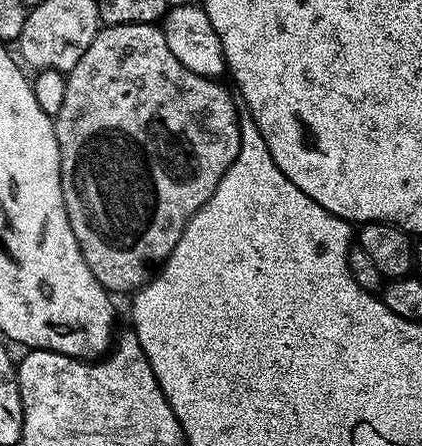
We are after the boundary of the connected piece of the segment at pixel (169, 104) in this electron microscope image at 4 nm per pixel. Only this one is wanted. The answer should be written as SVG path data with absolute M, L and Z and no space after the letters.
M109 24L100 27L89 50L81 54L77 66L73 66L70 72L66 73L65 79L67 81L65 99L61 102L61 110L53 118L53 123L55 137L59 143L61 190L69 226L81 246L89 270L93 270L93 278L97 278L97 282L101 282L101 286L112 294L118 294L118 292L131 294L151 279L161 262L166 260L173 250L173 246L177 246L193 214L197 214L197 210L205 206L205 202L209 202L213 190L217 190L217 182L221 182L225 170L229 170L229 166L237 158L241 146L239 133L241 112L240 109L235 109L236 97L223 92L218 79L198 76L193 74L193 70L181 66L177 54L173 54L173 50L169 50L169 42L165 42L162 27L154 24Z

